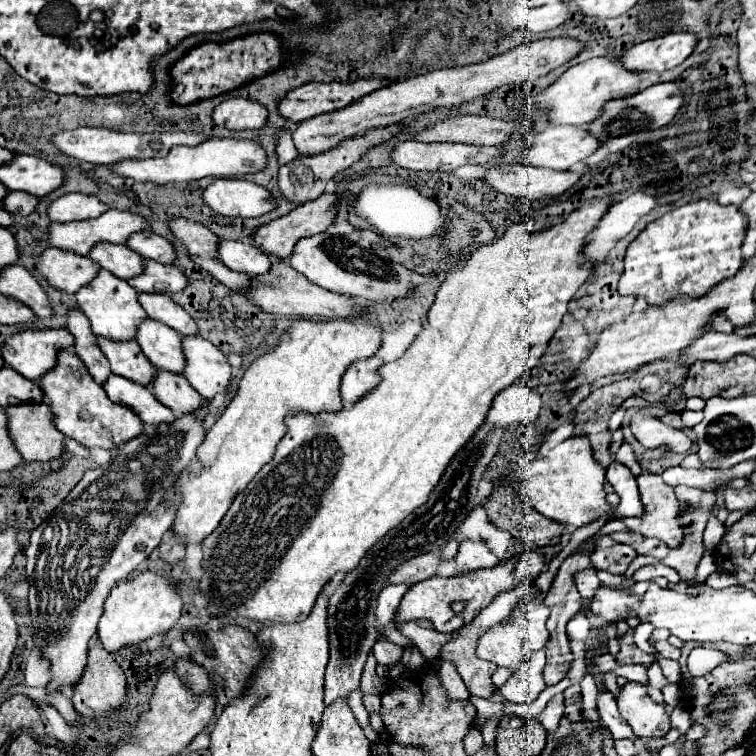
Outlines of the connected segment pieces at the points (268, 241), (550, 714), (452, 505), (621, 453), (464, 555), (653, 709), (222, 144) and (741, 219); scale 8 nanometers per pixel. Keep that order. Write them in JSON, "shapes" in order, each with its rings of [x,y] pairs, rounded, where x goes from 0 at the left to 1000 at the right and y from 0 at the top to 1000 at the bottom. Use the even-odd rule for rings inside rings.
{"shapes":[[[[427,255],[422,263],[417,266],[409,266],[409,269],[401,269],[396,274],[390,274],[385,282],[380,282],[377,287],[369,287],[364,292],[358,292],[356,298],[345,298],[337,303],[332,319],[353,337],[358,340],[369,340],[369,343],[377,343],[385,337],[390,321],[398,316],[398,313],[411,313],[411,311],[419,311],[425,306],[430,306],[440,290],[443,290],[443,282],[446,282],[446,258],[443,255]]],[[[737,917],[721,935],[721,940],[710,948],[710,954],[724,964],[724,970],[734,970],[739,954],[745,948],[745,917]]],[[[634,565],[628,575],[620,581],[620,586],[599,604],[599,610],[591,615],[589,626],[583,628],[583,636],[570,649],[567,663],[549,673],[528,697],[515,702],[501,718],[496,718],[485,734],[478,739],[478,745],[456,761],[456,766],[443,779],[440,790],[435,792],[435,880],[430,888],[430,930],[435,933],[446,922],[459,922],[467,911],[475,909],[478,888],[485,874],[485,864],[491,861],[499,832],[496,832],[496,800],[504,779],[515,771],[517,755],[522,755],[525,747],[552,737],[554,731],[567,731],[575,726],[583,726],[599,708],[599,702],[607,697],[607,681],[612,687],[623,679],[628,671],[628,655],[634,634],[644,618],[644,612],[655,604],[663,578],[668,567],[647,567]]],[[[824,586],[824,589],[819,591],[819,597],[813,599],[813,610],[827,612],[827,615],[835,620],[835,626],[837,626],[840,631],[848,626],[848,618],[845,618],[845,612],[840,610],[840,602],[837,602],[837,594],[835,594],[832,586]]],[[[615,713],[607,721],[607,731],[602,737],[604,758],[618,758],[628,753],[644,753],[655,750],[660,745],[660,737],[655,737],[642,716],[620,716]]],[[[827,903],[816,919],[816,935],[843,975],[877,975],[885,967],[885,943],[864,930],[851,903]]],[[[274,184],[258,194],[229,194],[221,208],[202,210],[163,210],[157,216],[142,218],[147,229],[157,234],[173,234],[184,242],[234,242],[234,239],[258,239],[266,234],[308,234],[340,229],[351,221],[351,200],[335,187],[311,187],[311,184]]],[[[946,263],[906,269],[858,295],[832,324],[819,388],[853,393],[858,403],[877,403],[903,388],[925,393],[975,361],[983,348],[980,321],[985,306],[988,284],[972,271],[951,271]]]]}

